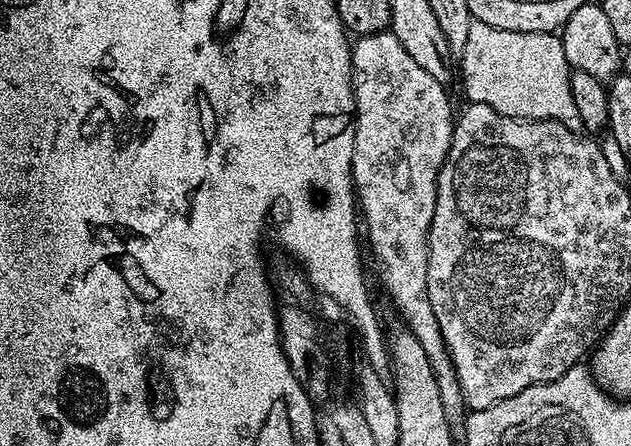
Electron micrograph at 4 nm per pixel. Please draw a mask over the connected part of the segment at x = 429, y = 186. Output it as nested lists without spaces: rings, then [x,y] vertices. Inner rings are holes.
[[[392,31],[383,33],[372,33],[366,37],[358,36],[351,45],[353,51],[353,94],[355,95],[355,103],[357,104],[357,112],[355,114],[355,147],[353,148],[353,187],[355,190],[356,200],[359,202],[359,211],[363,216],[363,225],[369,228],[369,245],[373,248],[373,253],[377,256],[377,261],[381,264],[381,281],[385,284],[385,293],[393,300],[393,305],[397,308],[397,313],[402,317],[404,328],[413,333],[415,339],[422,344],[423,351],[426,352],[427,359],[433,368],[433,374],[439,385],[439,395],[443,403],[443,411],[450,419],[464,418],[467,413],[467,406],[461,388],[459,387],[459,379],[455,375],[455,367],[449,358],[449,352],[445,346],[443,335],[439,331],[439,323],[435,319],[435,311],[431,311],[431,303],[427,299],[427,263],[429,262],[429,232],[433,226],[433,216],[435,215],[435,199],[437,198],[437,180],[439,179],[439,171],[443,167],[443,163],[449,154],[451,147],[451,139],[453,138],[453,122],[455,120],[455,108],[449,102],[449,97],[445,94],[446,86],[442,82],[436,81],[431,75],[427,75],[427,71],[423,71],[423,67],[419,67],[419,63],[415,63],[415,59],[411,59],[411,55],[407,55],[407,51],[403,51],[403,43],[399,43],[399,39],[395,39]]]

